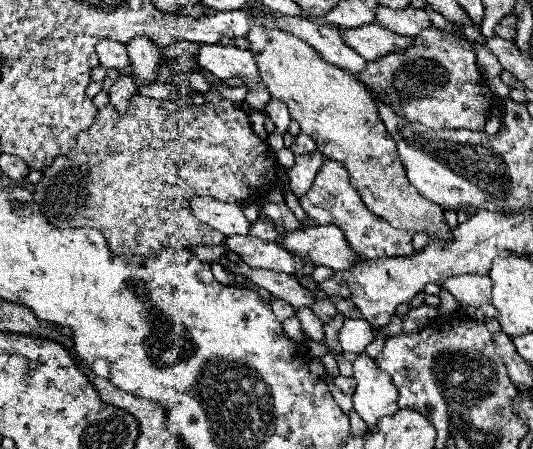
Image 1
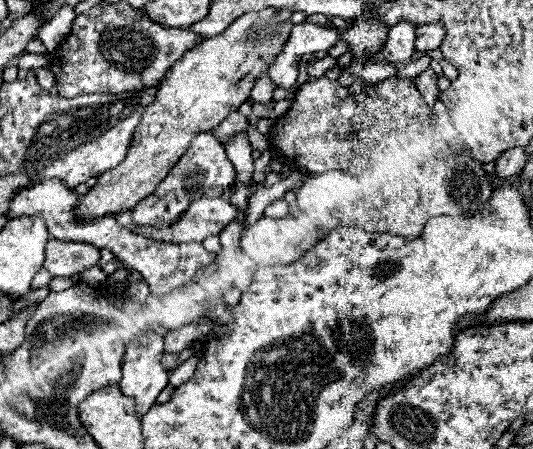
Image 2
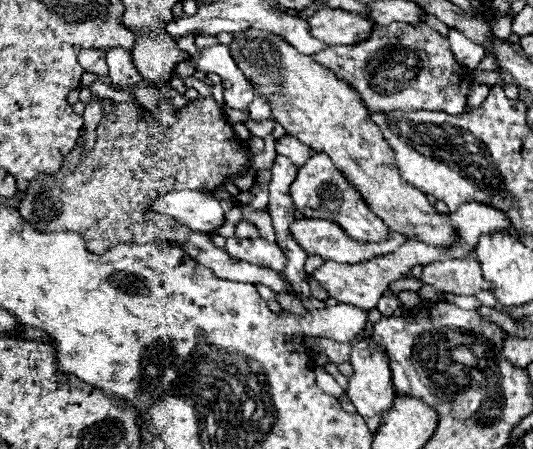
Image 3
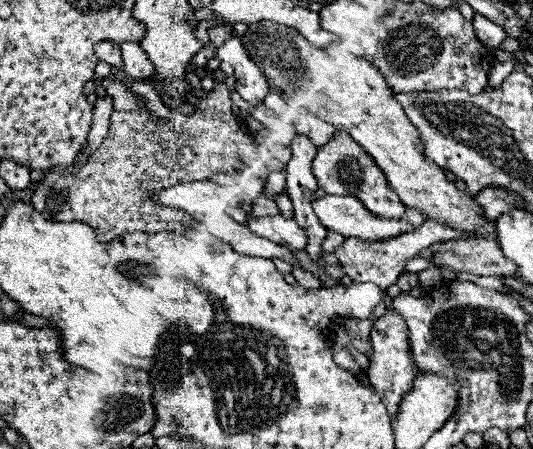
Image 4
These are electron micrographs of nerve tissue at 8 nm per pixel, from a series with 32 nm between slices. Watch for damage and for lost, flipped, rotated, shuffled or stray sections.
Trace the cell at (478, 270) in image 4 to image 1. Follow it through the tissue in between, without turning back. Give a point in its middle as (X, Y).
(471, 290)

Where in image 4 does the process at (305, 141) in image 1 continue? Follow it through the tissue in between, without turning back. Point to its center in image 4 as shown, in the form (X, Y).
(319, 132)

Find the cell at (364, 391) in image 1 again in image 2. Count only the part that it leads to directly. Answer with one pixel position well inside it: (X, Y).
(141, 379)

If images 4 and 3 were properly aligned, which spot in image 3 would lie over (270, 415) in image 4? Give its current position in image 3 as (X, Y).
(253, 438)

